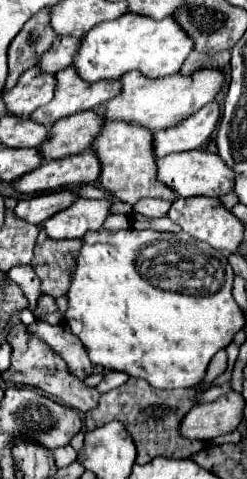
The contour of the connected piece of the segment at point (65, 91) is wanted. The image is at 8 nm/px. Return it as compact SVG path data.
M70 66L56 72L56 90L52 102L40 106L30 118L34 122L52 126L58 118L92 110L104 104L104 100L112 100L116 92L120 92L120 80L100 80L96 84L88 84L86 80L80 80Z

